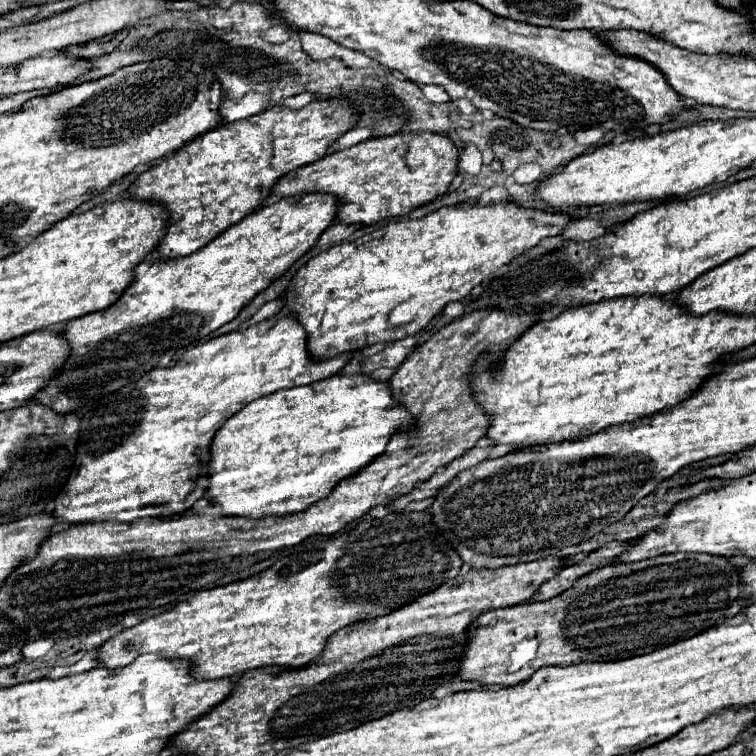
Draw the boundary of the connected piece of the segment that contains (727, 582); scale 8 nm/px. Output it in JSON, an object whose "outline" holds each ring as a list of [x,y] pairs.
{"outline":[[[667,554],[631,564],[609,564],[581,576],[569,590],[561,592],[561,596],[539,604],[517,604],[495,610],[497,614],[489,612],[487,616],[479,616],[479,620],[465,632],[469,640],[455,676],[465,682],[487,686],[513,686],[529,680],[533,672],[543,666],[571,666],[641,656],[677,644],[679,640],[691,638],[713,626],[723,616],[723,610],[739,598],[739,584],[737,568],[731,566],[727,558],[709,554]]]}

